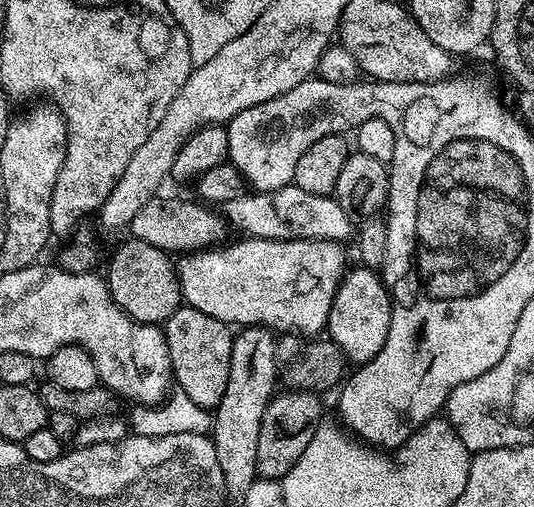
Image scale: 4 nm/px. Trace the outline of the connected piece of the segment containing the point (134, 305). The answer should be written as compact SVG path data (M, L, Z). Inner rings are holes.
M133 238L126 241L110 256L110 269L104 272L115 302L136 322L165 325L178 308L183 307L182 287L178 281L178 270L171 253L160 250L148 242Z

